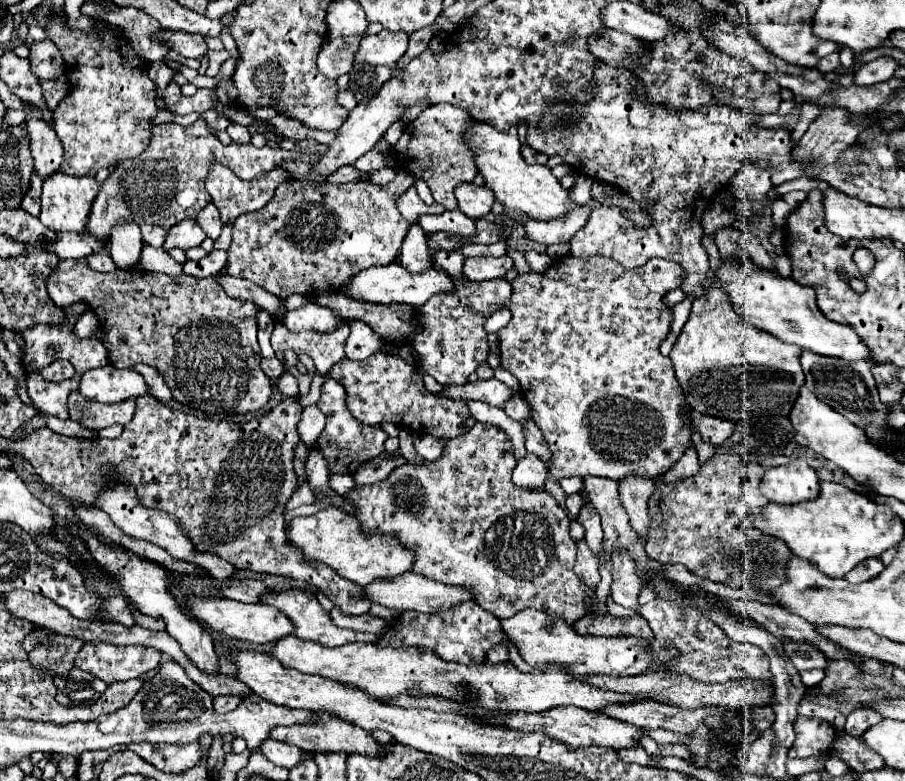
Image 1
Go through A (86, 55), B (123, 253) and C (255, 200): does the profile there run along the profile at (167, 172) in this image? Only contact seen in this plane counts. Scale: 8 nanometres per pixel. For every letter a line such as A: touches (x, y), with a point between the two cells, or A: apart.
A: touches (136, 156)
B: touches (117, 223)
C: touches (231, 172)

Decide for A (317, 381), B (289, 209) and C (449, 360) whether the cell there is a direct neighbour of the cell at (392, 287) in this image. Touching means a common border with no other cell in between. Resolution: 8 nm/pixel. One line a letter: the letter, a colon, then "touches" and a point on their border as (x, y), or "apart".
A: apart
B: touches (365, 269)
C: touches (437, 293)

